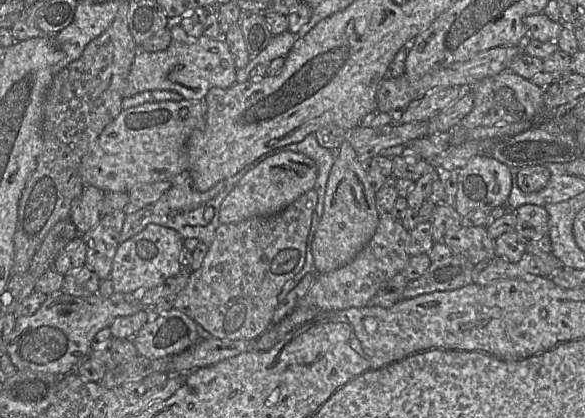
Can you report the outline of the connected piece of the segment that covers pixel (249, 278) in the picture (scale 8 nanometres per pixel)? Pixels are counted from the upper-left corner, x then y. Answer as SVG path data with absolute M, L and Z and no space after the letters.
M312 189L276 215L221 224L203 264L196 271L191 271L186 287L174 301L174 308L193 319L214 338L251 340L260 337L272 325L274 312L279 304L278 296L283 287L304 266L307 239L317 203L318 194Z

